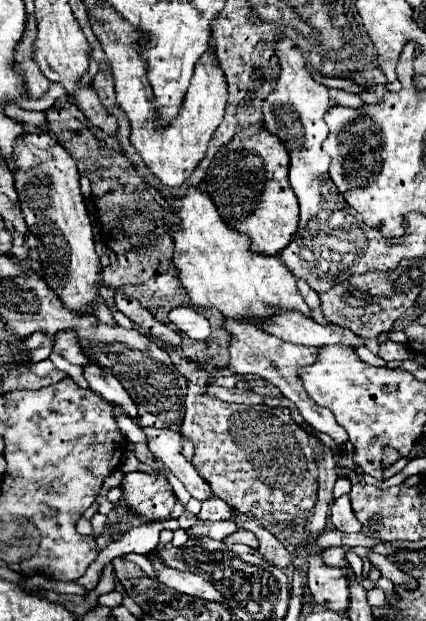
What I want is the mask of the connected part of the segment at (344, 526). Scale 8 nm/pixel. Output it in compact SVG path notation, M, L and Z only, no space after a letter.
M343 495L343 497L333 501L331 521L333 521L335 529L339 529L343 533L359 533L361 531L361 525L357 523L357 517L353 515L349 495Z

